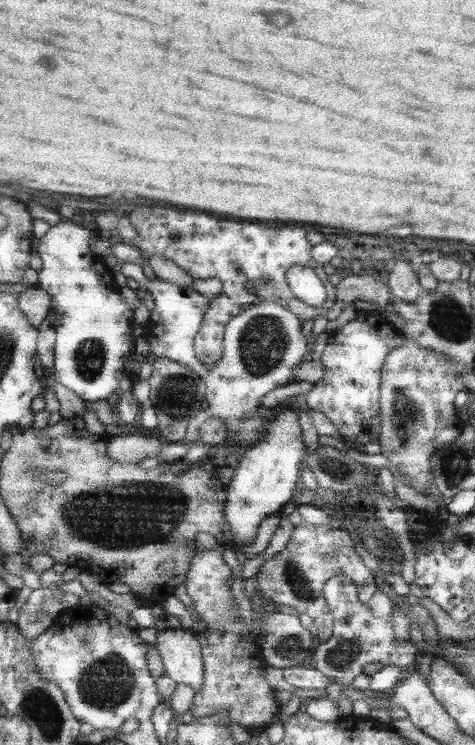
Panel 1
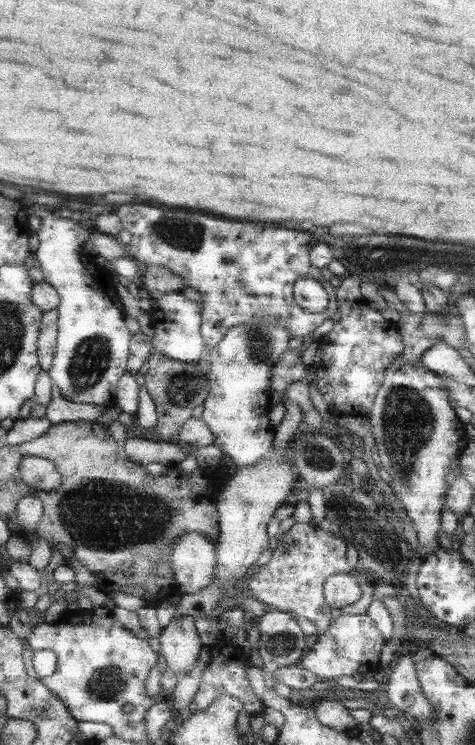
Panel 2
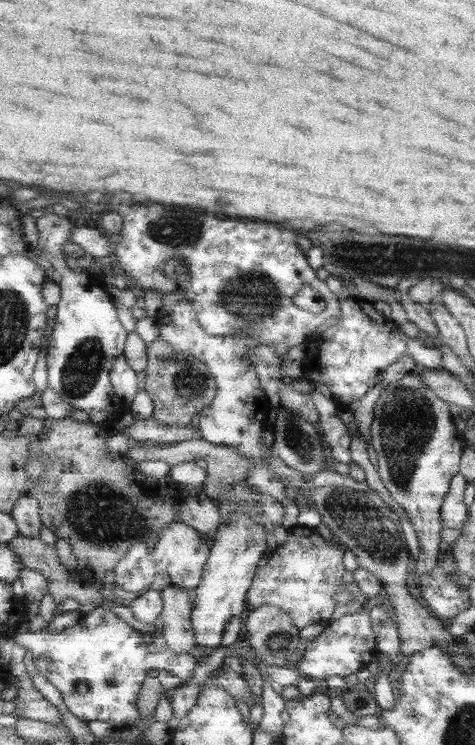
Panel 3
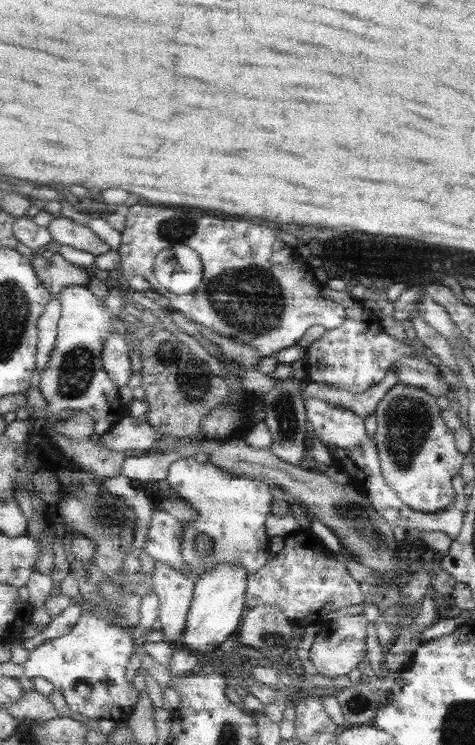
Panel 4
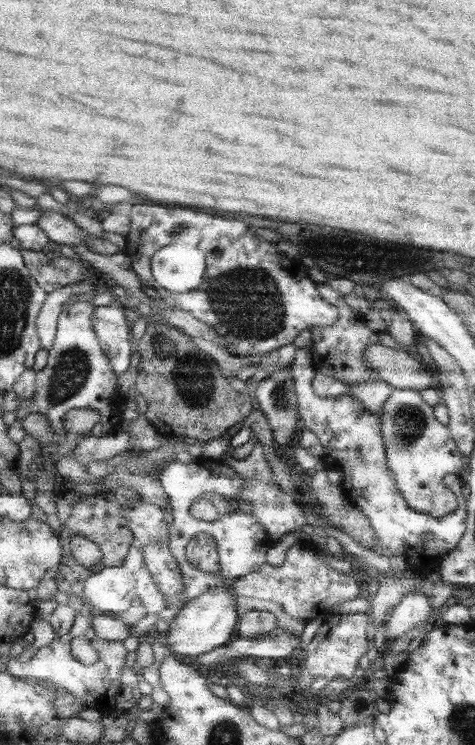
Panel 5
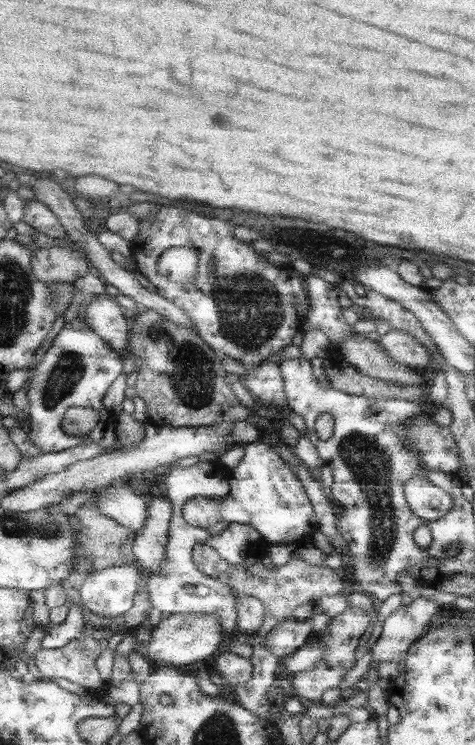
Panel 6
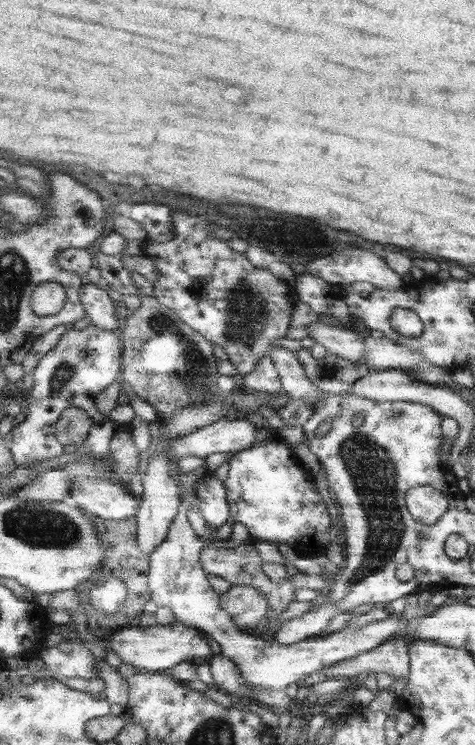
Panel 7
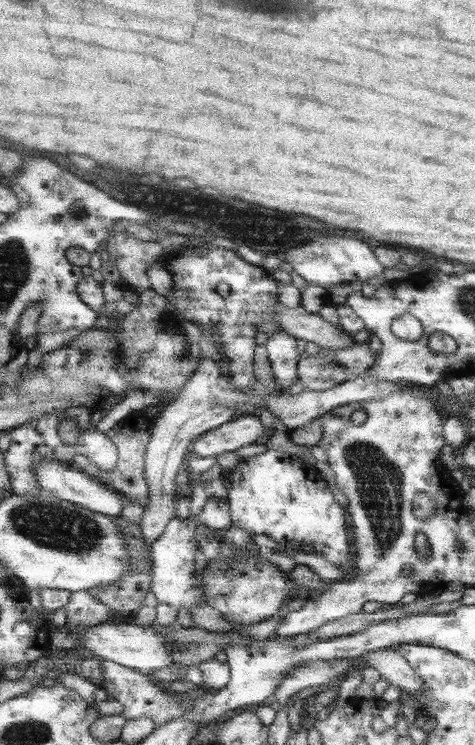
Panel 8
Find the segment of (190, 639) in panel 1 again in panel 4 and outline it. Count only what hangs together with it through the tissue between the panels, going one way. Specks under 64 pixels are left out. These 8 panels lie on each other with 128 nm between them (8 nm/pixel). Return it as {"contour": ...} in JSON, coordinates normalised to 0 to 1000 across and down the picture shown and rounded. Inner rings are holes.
{"contour":[[[328,753],[322,768],[322,792],[339,803],[335,840],[345,856],[360,862],[387,856],[396,830],[411,801],[415,781],[400,770],[387,770],[349,754]]]}

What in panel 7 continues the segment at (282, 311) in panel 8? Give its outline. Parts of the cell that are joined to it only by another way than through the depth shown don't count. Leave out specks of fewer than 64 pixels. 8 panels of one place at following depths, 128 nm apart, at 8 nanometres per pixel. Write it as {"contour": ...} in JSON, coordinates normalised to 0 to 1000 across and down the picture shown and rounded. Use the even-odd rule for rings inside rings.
{"contour":[[[672,430],[653,435],[648,448],[665,460],[682,463],[691,472],[745,485],[752,490],[766,483],[766,451],[724,439],[682,435]]]}

